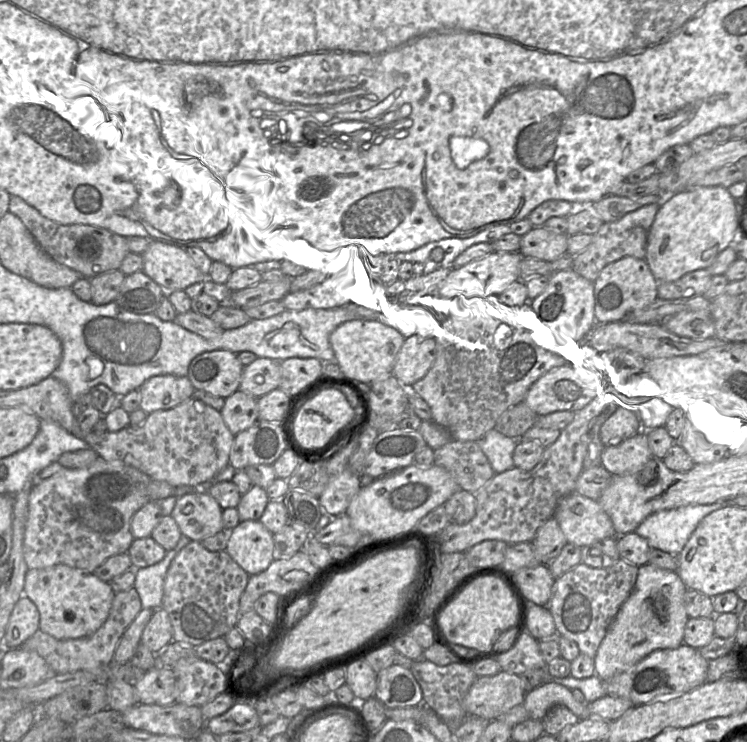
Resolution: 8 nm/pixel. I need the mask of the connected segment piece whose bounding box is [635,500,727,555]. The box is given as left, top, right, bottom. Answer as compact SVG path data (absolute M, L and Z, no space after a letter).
M721 500L713 504L661 510L645 518L635 531L648 542L651 549L678 555L700 521L726 505L727 500Z

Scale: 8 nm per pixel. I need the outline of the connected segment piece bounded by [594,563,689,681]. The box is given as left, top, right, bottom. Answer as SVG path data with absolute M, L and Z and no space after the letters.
M650 563L640 566L632 592L609 625L594 657L595 675L602 681L609 680L617 673L631 668L655 650L675 649L684 644L684 630L689 619L684 604L687 589L677 571L658 568Z

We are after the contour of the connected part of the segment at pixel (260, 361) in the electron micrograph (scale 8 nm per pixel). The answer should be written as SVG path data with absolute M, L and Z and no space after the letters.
M258 357L244 367L239 390L255 398L280 388L281 361Z

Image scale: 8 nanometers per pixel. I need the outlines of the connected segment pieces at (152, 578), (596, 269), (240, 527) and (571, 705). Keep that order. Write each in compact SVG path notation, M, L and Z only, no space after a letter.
M181 535L175 548L166 552L165 557L158 563L135 569L133 587L137 590L142 608L156 610L162 607L164 584L168 568L175 556L191 541Z
M652 203L625 214L613 222L604 222L592 235L591 243L582 252L574 256L572 270L578 277L594 283L600 272L609 264L624 257L645 259L648 234L655 219L660 203Z
M259 520L242 521L229 532L225 551L249 576L256 575L275 559L274 535Z
M553 681L526 693L523 705L531 719L542 720L554 706L565 706L579 719L590 717L588 703L578 702L570 689Z

